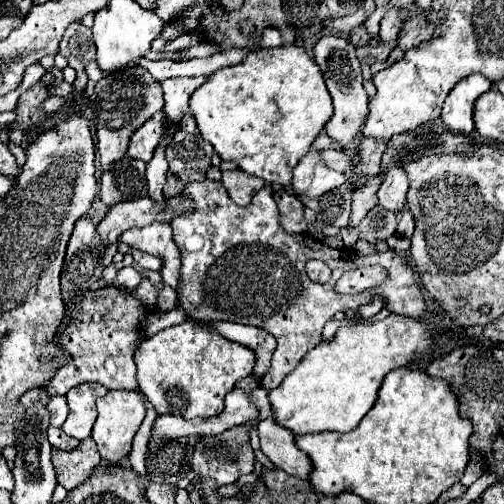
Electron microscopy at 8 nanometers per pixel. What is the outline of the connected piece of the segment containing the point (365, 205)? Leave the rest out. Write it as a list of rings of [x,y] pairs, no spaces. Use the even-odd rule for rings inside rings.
[[[383,176],[371,178],[365,186],[361,186],[361,188],[353,194],[353,206],[351,206],[351,216],[349,216],[349,228],[359,226],[359,222],[363,220],[363,216],[377,204],[377,188],[379,188],[381,180],[383,180]]]

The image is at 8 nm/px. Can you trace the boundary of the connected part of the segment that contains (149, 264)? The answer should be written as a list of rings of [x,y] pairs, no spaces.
[[[131,250],[131,254],[133,254],[135,264],[137,264],[139,268],[143,268],[143,270],[157,270],[157,272],[159,272],[159,268],[161,268],[159,258],[155,258],[155,256],[147,254],[147,252],[141,252],[141,250]]]

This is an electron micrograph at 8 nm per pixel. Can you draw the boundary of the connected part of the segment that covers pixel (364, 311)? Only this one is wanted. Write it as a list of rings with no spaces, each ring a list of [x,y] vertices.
[[[375,298],[375,300],[371,300],[369,304],[361,306],[361,308],[357,310],[357,316],[363,318],[363,320],[371,320],[381,308],[383,308],[383,300],[381,300],[381,298]]]

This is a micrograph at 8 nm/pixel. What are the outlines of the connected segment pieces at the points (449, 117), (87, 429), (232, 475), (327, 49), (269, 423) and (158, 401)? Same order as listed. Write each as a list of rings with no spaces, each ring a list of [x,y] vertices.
[[[467,76],[467,80],[461,80],[447,96],[443,110],[441,110],[441,120],[443,124],[457,134],[471,134],[475,130],[475,120],[473,120],[473,110],[475,110],[475,100],[491,90],[491,82],[485,76]]]
[[[79,384],[71,388],[71,392],[67,392],[65,396],[69,402],[69,416],[61,430],[77,440],[87,440],[97,420],[95,400],[99,396],[105,396],[107,390],[109,388],[105,388],[103,384]]]
[[[247,420],[241,426],[235,426],[231,430],[227,430],[225,434],[219,436],[205,436],[203,442],[195,444],[195,456],[191,462],[191,468],[201,476],[209,476],[213,480],[217,480],[217,484],[225,486],[225,484],[235,484],[239,480],[239,476],[243,474],[251,474],[253,472],[253,464],[255,464],[255,456],[249,444],[249,434],[255,426],[255,420]]]
[[[321,36],[317,40],[317,44],[313,46],[311,54],[323,72],[323,78],[325,78],[325,84],[333,98],[333,108],[335,108],[335,114],[325,124],[325,132],[341,144],[339,148],[347,148],[349,142],[361,132],[361,126],[369,114],[369,108],[367,108],[369,100],[367,100],[367,92],[363,88],[361,64],[355,54],[355,46],[349,40],[339,38],[339,36]]]
[[[267,418],[259,422],[259,442],[261,452],[281,470],[285,470],[291,476],[301,476],[303,480],[309,478],[311,462],[307,460],[307,454],[295,448],[293,444],[293,432],[285,426],[279,426],[275,418]]]
[[[187,320],[183,324],[165,328],[157,332],[151,338],[145,338],[139,348],[135,350],[135,364],[137,364],[137,380],[139,380],[139,390],[145,394],[145,398],[153,404],[155,412],[161,414],[177,414],[183,418],[211,418],[223,412],[225,404],[225,394],[235,388],[235,384],[249,376],[253,372],[255,364],[255,354],[241,344],[235,344],[231,340],[225,340],[219,334],[213,334],[211,330],[197,326],[193,320]]]

